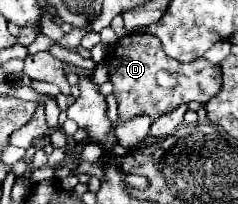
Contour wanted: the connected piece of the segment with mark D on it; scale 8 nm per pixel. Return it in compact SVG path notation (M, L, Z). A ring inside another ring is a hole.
M131 33L119 39L107 51L109 79L113 83L113 95L119 103L119 117L131 119L139 113L157 119L165 111L179 107L181 103L207 103L221 91L221 67L211 65L207 59L195 59L191 63L179 63L165 55L159 39L153 35Z

